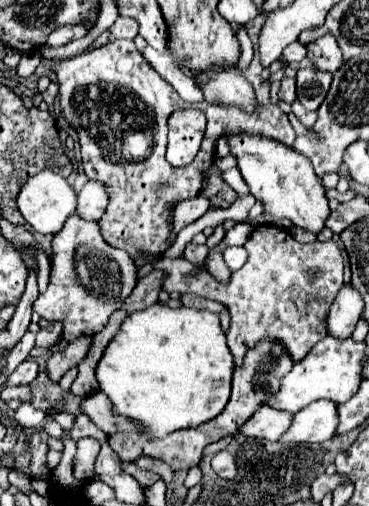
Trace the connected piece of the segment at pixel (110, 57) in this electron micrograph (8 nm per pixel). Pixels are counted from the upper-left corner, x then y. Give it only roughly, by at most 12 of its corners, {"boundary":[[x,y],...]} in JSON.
{"boundary":[[133,40],[49,62],[85,174],[109,194],[105,242],[171,246],[197,160],[165,160],[189,102]]}

